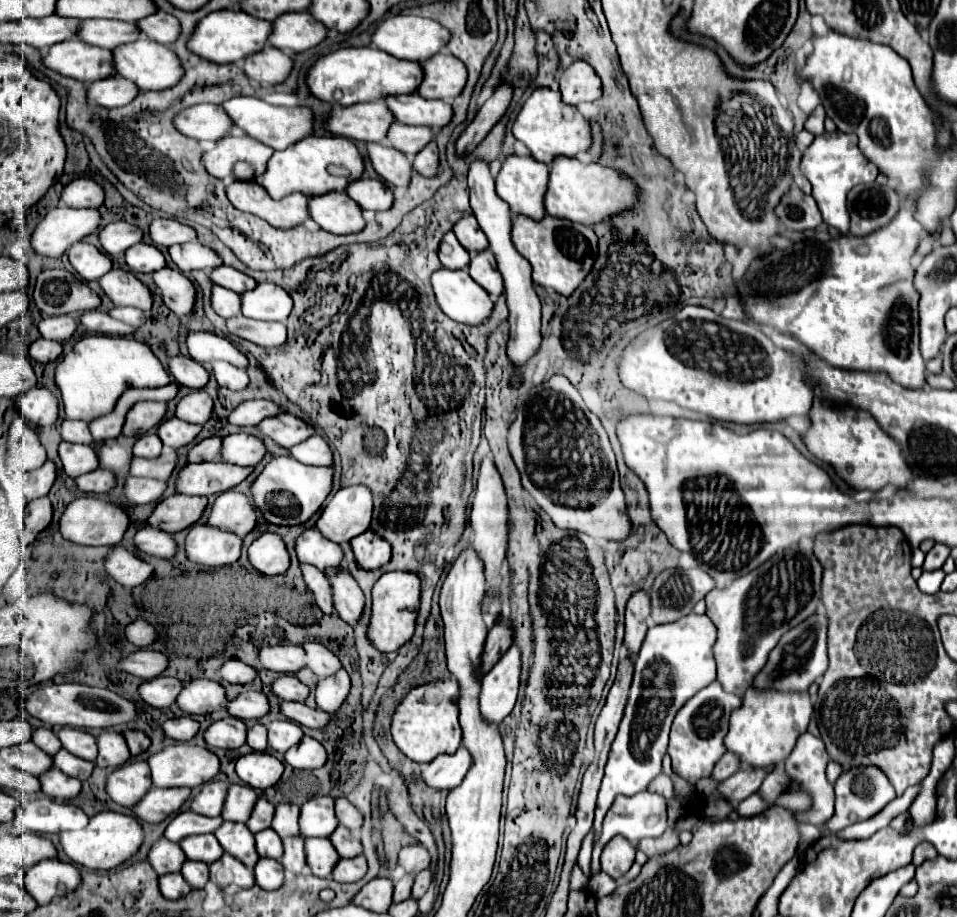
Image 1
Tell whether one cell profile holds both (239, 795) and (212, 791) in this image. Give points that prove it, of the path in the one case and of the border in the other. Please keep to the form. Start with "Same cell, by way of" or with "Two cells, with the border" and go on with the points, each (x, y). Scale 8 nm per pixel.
Two cells, with the border (220, 817), (223, 809), (223, 804), (227, 795), (228, 783)

